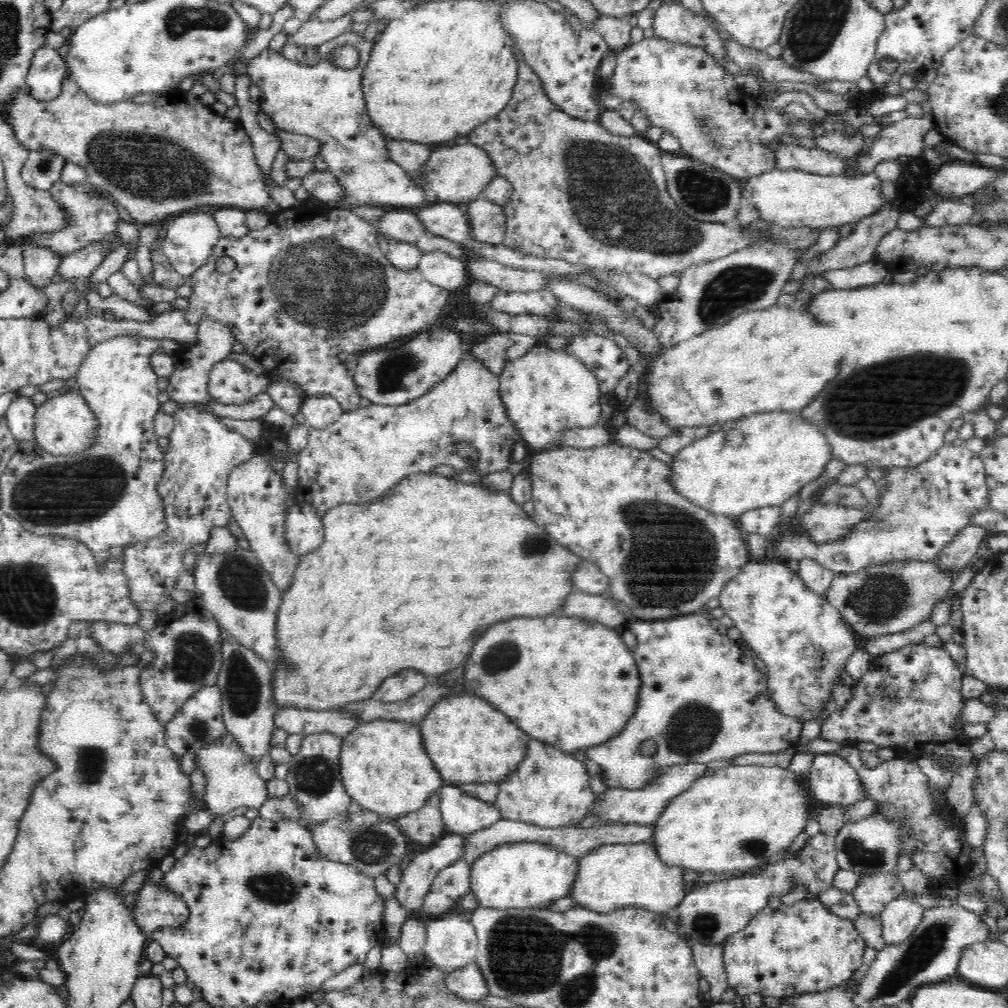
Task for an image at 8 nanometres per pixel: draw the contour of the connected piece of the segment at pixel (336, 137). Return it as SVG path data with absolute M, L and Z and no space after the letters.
M267 47L247 63L245 72L250 75L251 83L262 90L260 108L264 114L270 116L277 129L307 136L317 142L317 155L326 162L328 170L338 179L348 195L346 200L338 200L333 204L342 204L348 208L377 205L391 209L397 206L413 211L426 204L424 189L390 158L385 138L373 128L371 120L365 114L365 98L360 90L360 68L340 70L332 67L318 68L318 64L302 65Z

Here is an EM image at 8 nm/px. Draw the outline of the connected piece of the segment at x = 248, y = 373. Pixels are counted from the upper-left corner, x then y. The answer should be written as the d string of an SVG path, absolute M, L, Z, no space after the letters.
M225 359L212 368L207 393L224 406L244 406L258 394L267 392L268 384L264 375L256 374L237 361Z

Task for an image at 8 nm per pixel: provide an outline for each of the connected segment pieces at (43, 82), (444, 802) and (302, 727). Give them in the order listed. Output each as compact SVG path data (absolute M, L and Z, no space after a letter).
M38 47L32 55L26 85L36 99L51 99L60 90L60 81L68 76L64 59L52 47Z
M446 784L438 795L439 809L448 833L468 834L486 829L503 819L495 803L474 798L457 786Z
M275 703L274 727L286 735L308 735L316 732L335 732L346 737L360 723L354 717L332 711L314 711L294 705Z

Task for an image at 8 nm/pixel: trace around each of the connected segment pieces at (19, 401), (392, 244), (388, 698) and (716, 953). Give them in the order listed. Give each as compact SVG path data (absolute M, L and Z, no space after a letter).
M19 396L10 403L5 418L11 433L20 441L34 442L33 426L37 407L28 396Z
M379 238L379 248L382 257L400 273L412 273L417 270L424 254L416 246L386 238Z
M402 670L381 682L373 692L373 699L391 703L406 700L414 696L430 678L415 670Z
M722 944L692 946L691 949L699 976L702 976L702 980L706 980L710 986L712 1003L722 1003L723 995L728 990L722 962Z

